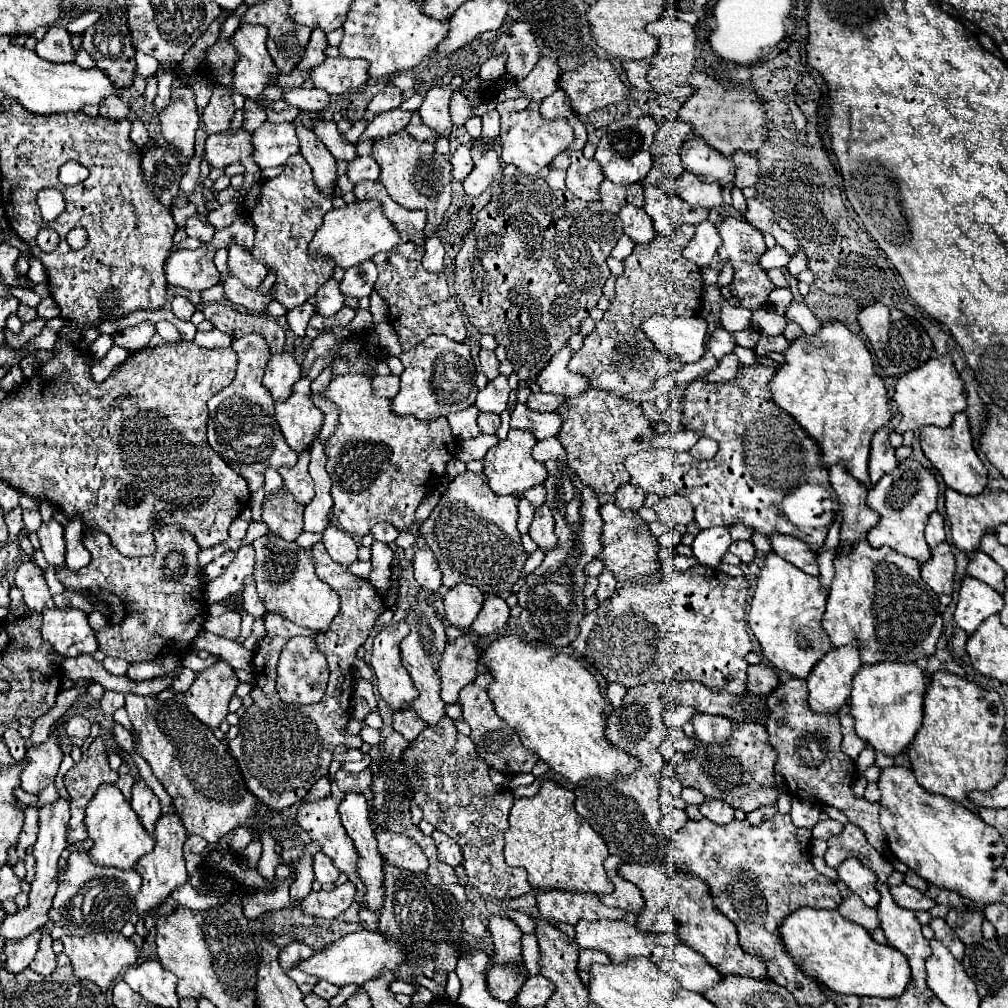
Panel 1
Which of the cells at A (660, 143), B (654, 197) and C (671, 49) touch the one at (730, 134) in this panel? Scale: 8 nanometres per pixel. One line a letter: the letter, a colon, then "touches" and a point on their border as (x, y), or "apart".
A: touches (685, 121)
B: apart
C: touches (690, 85)

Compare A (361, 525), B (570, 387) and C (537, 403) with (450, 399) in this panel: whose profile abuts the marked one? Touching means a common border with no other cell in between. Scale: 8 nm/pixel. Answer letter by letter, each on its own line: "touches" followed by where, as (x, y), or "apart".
A: touches (411, 415)
B: apart
C: apart

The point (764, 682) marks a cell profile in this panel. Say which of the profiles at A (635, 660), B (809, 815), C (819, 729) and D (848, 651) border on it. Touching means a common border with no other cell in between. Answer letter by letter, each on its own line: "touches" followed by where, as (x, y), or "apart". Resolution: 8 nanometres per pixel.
A: touches (746, 678)
B: apart
C: touches (773, 689)
D: apart

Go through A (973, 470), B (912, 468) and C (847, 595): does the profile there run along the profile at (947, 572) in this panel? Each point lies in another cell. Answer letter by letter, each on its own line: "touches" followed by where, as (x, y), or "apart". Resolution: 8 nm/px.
A: apart
B: touches (929, 559)
C: touches (926, 582)

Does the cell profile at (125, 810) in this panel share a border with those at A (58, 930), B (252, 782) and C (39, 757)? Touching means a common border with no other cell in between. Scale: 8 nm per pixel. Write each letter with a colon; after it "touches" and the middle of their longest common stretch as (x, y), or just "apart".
A: touches (108, 866)
B: apart
C: apart

